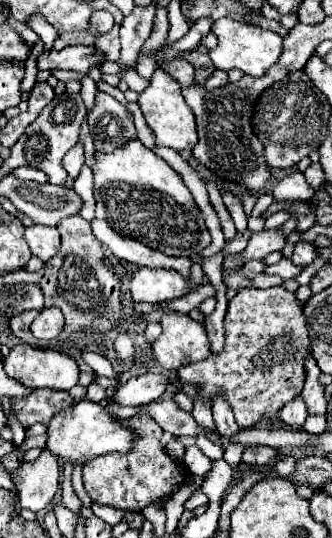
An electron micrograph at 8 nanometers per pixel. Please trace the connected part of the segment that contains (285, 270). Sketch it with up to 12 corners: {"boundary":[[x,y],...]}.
{"boundary":[[282,258],[266,266],[264,274],[276,274],[284,280],[294,278],[300,268]]}

